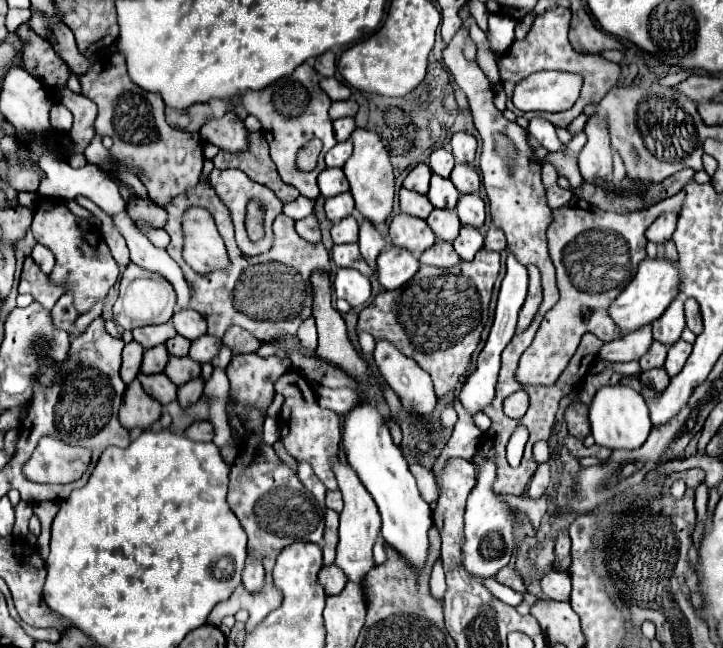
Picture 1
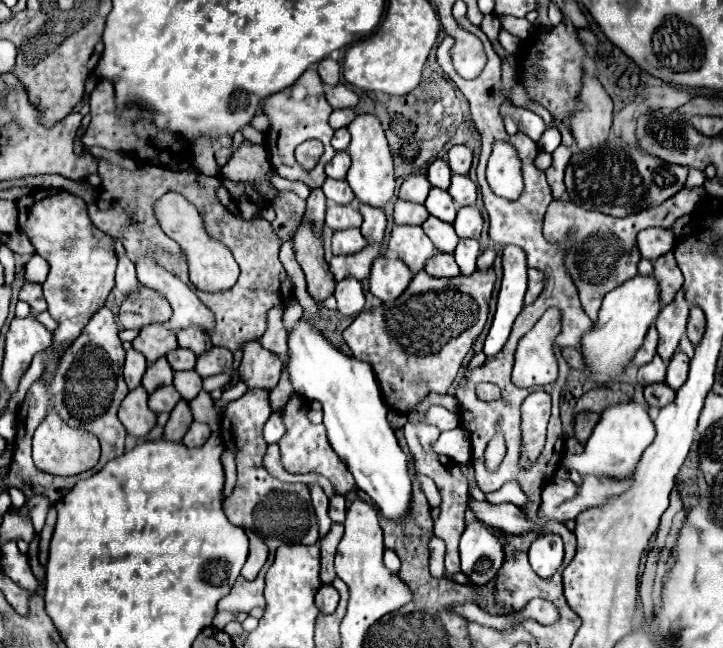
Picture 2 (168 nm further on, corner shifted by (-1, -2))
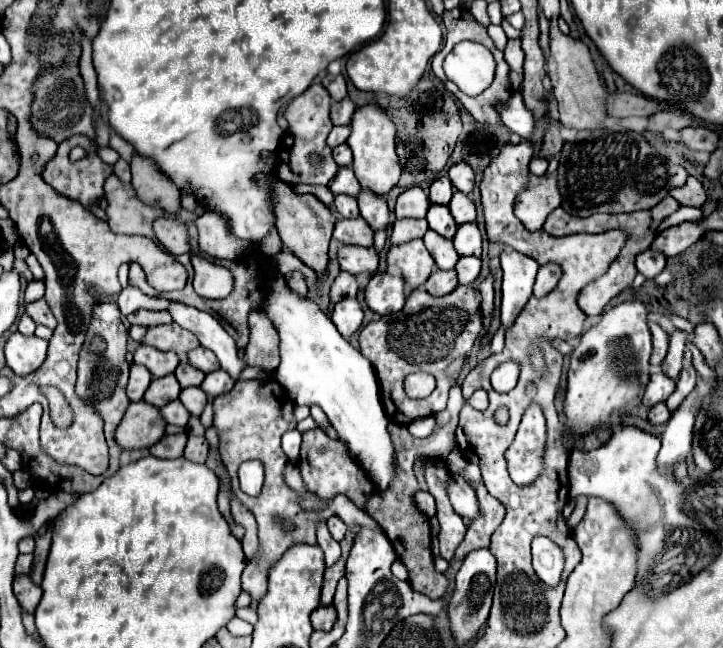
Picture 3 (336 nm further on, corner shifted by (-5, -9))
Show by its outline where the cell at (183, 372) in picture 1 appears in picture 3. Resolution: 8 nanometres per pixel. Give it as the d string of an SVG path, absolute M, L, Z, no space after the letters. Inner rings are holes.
M194 386L194 388L184 388L180 392L180 402L186 406L186 410L194 416L200 416L204 406L206 406L206 394L202 388Z

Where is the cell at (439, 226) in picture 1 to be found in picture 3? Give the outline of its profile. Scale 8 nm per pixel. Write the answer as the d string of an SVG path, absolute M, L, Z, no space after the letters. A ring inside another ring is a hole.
M428 230L428 232L424 234L422 240L424 240L428 252L432 254L434 262L438 264L438 268L442 268L442 270L450 270L450 268L456 266L456 262L458 262L460 256L458 256L458 252L454 250L452 240L442 238L442 236L436 234L434 230Z

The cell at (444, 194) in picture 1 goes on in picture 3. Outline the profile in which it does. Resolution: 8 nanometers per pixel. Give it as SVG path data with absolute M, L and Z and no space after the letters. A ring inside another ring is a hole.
M432 204L432 206L428 208L426 220L428 220L428 226L430 226L434 232L442 234L444 238L454 238L458 226L456 226L456 222L454 222L454 218L452 218L448 206Z

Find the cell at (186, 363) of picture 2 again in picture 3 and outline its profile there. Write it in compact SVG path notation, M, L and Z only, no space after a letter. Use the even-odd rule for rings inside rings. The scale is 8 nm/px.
M180 364L178 368L176 368L176 378L178 378L178 382L180 382L180 386L182 388L188 388L188 386L200 386L200 382L204 380L204 372L202 370L198 370L198 368L194 368L192 364Z

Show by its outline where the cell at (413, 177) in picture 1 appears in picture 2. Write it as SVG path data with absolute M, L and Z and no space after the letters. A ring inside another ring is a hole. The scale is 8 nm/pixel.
M412 175L412 177L406 177L406 181L402 183L398 191L398 199L412 201L412 203L424 203L428 197L428 191L430 191L430 183L426 175Z

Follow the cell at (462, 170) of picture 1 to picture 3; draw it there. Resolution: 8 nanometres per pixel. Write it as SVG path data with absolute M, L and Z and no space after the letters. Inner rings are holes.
M454 190L454 196L448 204L456 224L466 224L466 222L474 222L476 220L476 206L472 202L472 198L460 190Z

